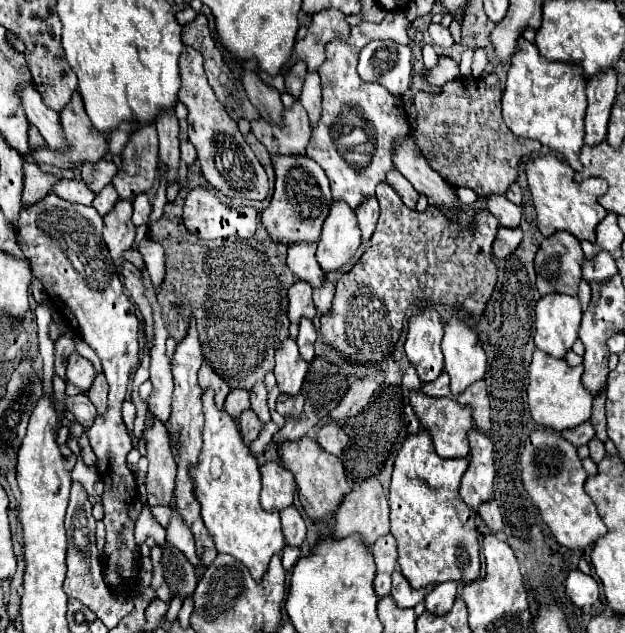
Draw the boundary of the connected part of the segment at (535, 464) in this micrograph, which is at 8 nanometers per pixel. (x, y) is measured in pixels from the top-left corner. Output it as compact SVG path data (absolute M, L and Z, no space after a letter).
M534 430L524 442L524 450L520 454L522 464L522 484L538 508L542 522L552 530L558 544L578 550L588 548L596 538L608 532L606 524L596 512L590 496L584 492L584 482L588 478L582 462L576 454L576 446L562 438L556 430Z

